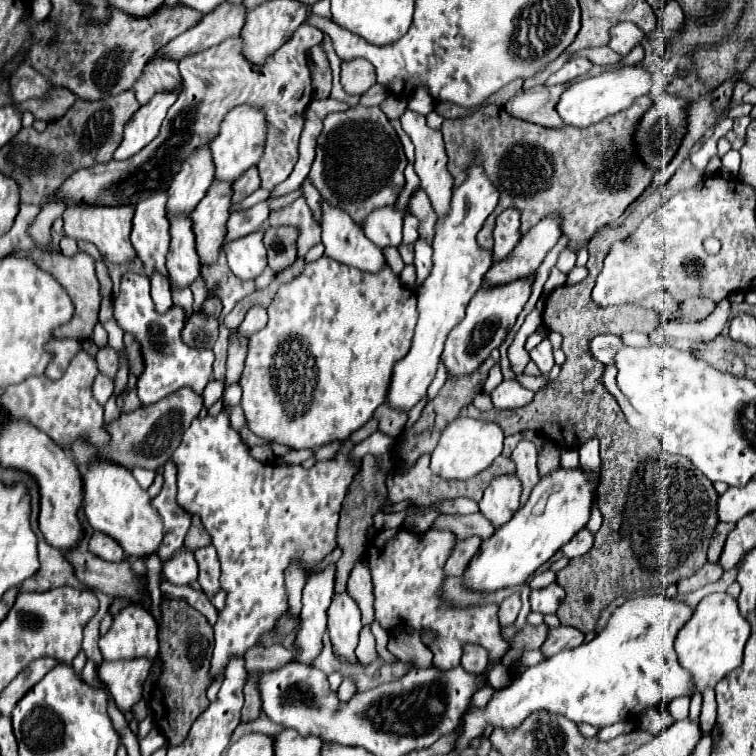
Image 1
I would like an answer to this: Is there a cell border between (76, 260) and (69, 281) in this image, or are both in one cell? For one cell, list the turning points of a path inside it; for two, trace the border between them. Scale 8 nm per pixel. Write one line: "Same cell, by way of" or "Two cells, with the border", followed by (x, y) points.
Same cell, by way of (73, 271)

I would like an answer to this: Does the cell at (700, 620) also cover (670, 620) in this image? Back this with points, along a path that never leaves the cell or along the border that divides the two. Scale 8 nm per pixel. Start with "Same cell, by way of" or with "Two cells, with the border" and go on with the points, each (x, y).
Two cells, with the border (694, 608), (691, 618), (679, 631), (674, 644), (681, 667), (684, 667), (690, 673), (694, 692)

